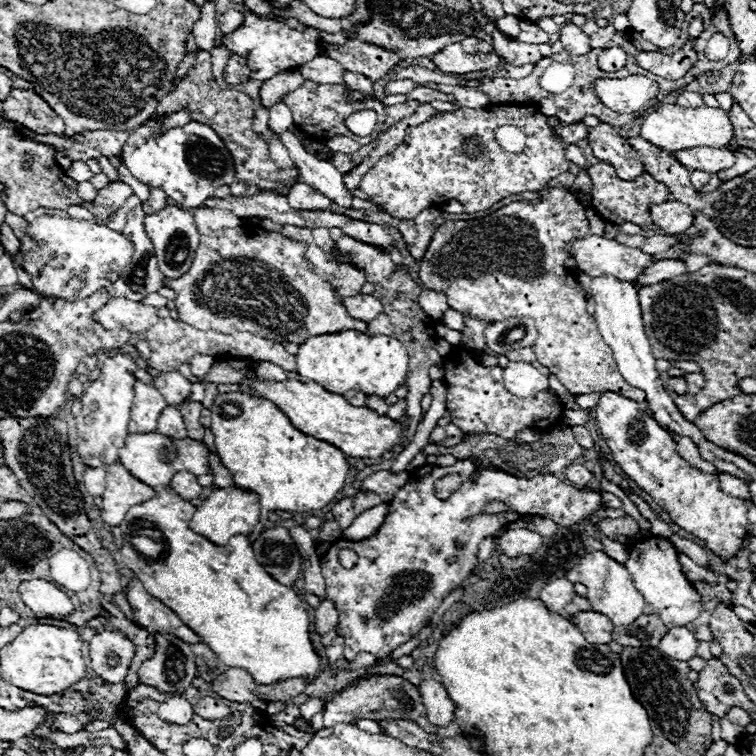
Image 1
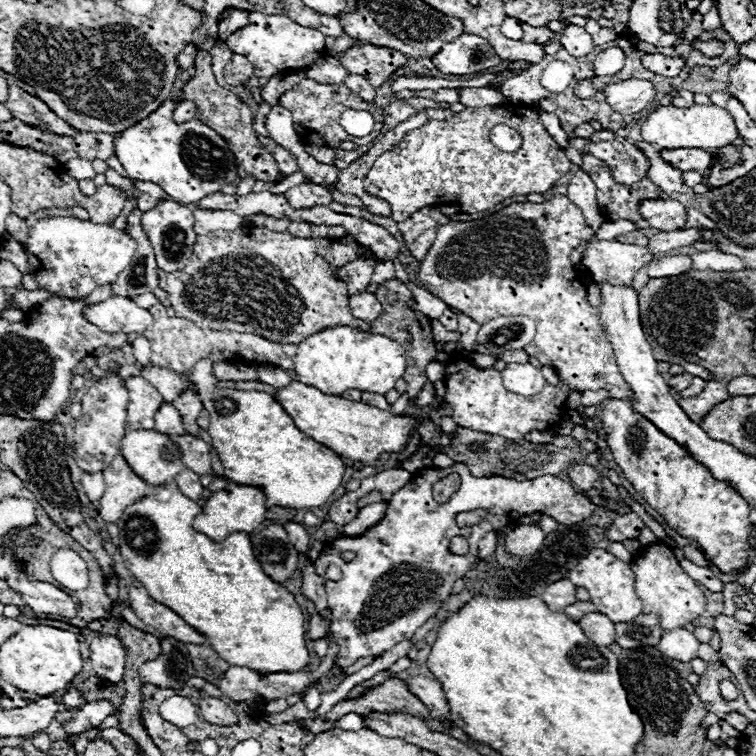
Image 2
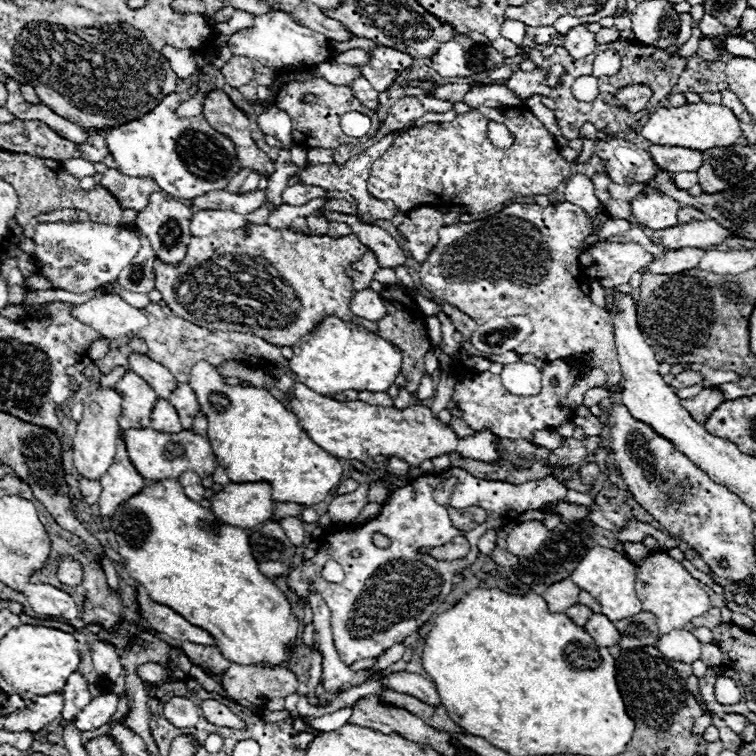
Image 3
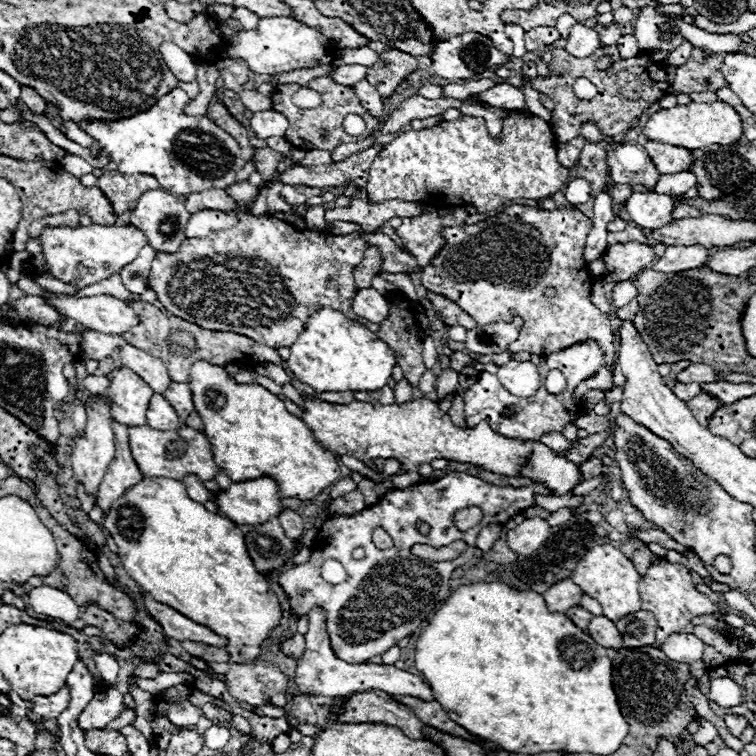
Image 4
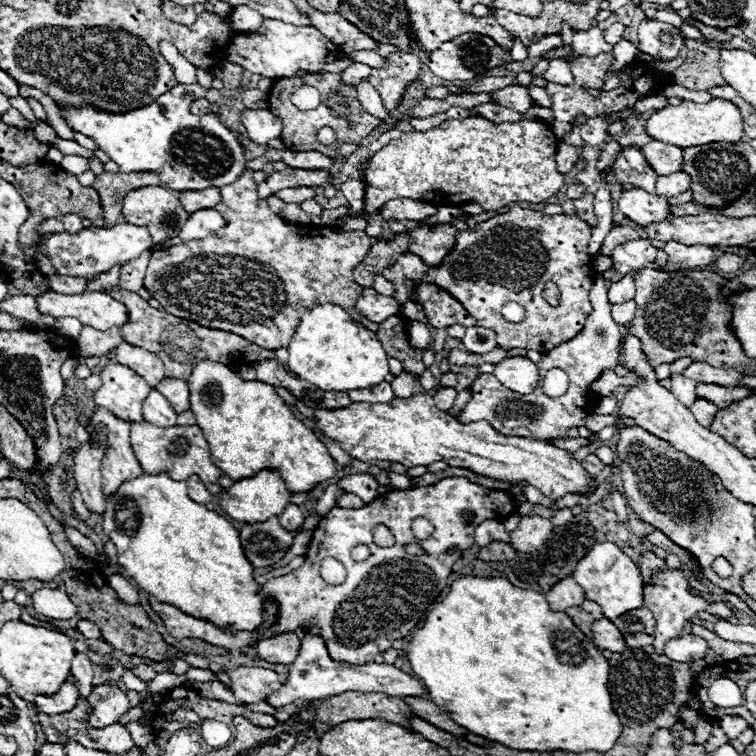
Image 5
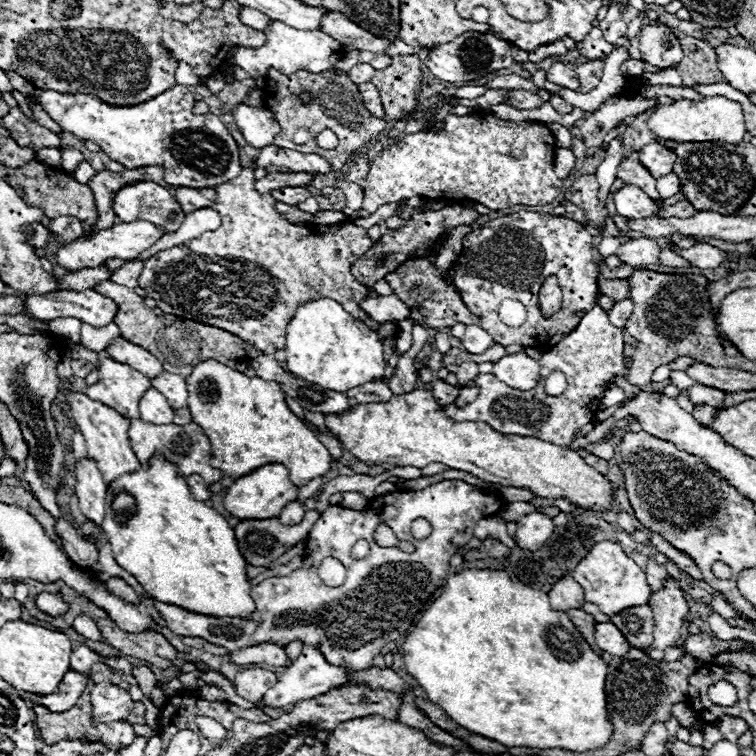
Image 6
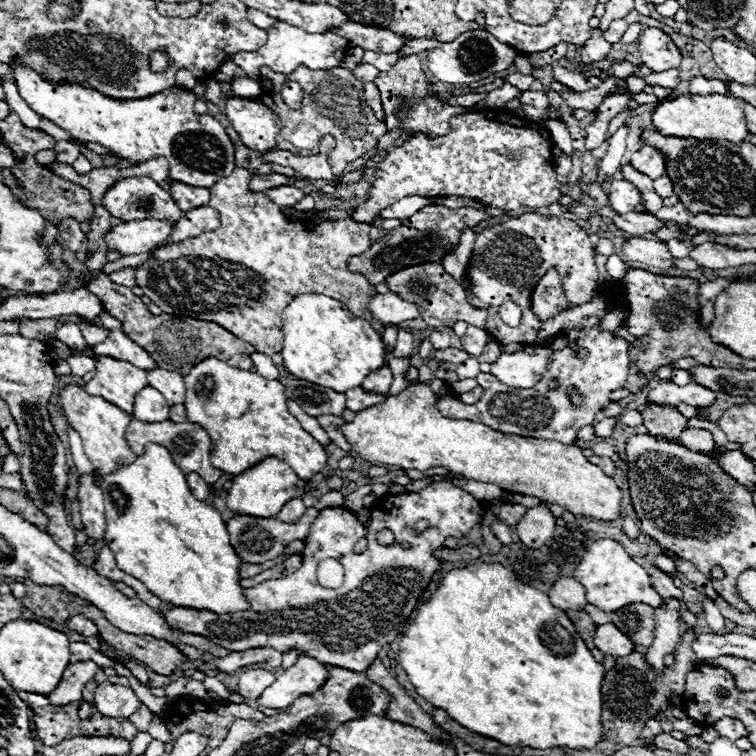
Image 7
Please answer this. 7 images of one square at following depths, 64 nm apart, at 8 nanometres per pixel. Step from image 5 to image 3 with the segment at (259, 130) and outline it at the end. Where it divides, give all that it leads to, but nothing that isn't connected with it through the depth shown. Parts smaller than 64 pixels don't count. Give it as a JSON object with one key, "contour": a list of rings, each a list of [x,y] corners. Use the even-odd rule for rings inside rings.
{"contour":[[[276,106],[268,108],[266,112],[258,114],[258,130],[262,134],[270,134],[274,136],[276,140],[288,144],[288,146],[294,146],[294,140],[292,140],[292,120],[288,118],[288,114],[284,110],[278,110]]]}

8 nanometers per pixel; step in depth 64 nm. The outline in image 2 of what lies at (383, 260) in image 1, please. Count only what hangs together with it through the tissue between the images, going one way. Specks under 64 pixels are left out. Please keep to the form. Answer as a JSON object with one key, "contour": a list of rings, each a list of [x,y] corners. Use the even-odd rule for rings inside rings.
{"contour":[[[392,262],[376,264],[372,282],[376,282],[376,284],[384,284],[384,282],[388,282],[388,280],[392,280],[392,278],[394,278],[394,264],[392,264]]]}

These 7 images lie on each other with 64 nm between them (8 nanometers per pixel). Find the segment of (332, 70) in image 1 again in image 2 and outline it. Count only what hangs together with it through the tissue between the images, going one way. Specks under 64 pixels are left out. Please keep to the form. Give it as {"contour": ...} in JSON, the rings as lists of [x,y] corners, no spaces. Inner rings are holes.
{"contour":[[[334,56],[320,58],[312,62],[308,68],[304,68],[304,74],[308,78],[314,78],[318,82],[328,82],[328,84],[340,84],[344,78],[350,74]]]}

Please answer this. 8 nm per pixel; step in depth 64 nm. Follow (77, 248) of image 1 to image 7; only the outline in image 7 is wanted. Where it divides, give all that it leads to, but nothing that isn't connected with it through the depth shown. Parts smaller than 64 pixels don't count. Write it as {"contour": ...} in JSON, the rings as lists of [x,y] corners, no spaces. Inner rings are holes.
{"contour":[[[146,218],[114,226],[104,240],[108,250],[118,250],[122,256],[132,256],[158,248],[172,234],[172,230],[174,226],[170,220]]]}

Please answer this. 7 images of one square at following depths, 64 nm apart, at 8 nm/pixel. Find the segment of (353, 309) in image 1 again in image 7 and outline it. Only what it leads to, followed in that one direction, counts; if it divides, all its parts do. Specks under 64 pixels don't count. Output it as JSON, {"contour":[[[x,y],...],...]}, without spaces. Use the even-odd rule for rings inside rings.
{"contour":[[[394,292],[388,294],[376,294],[370,304],[368,304],[372,316],[384,324],[398,324],[398,322],[408,322],[420,318],[420,312],[416,304],[402,300]]]}

